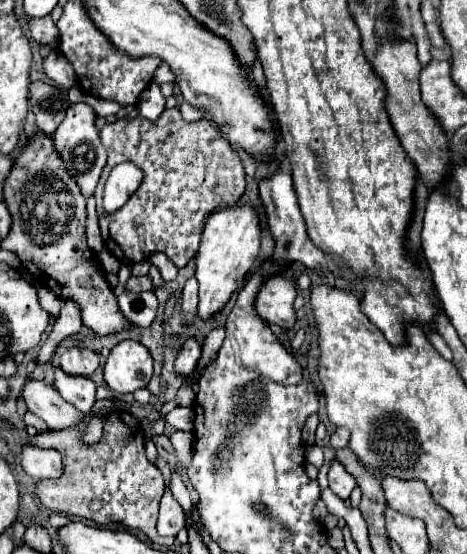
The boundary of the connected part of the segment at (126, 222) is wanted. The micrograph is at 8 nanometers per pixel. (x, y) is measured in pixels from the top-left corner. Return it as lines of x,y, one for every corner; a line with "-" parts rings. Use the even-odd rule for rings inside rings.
174,107
174,109
166,109
162,117
156,121
144,117
134,117
134,119
126,117
126,119
118,119
116,123
106,123
104,129
100,131
100,139
108,151
108,163
96,187
96,201
98,201
96,209
100,215
102,215
104,183
112,167
116,167
122,161
132,161
132,163
140,163
140,169
144,171
144,181
138,193
134,193
134,197
130,197
130,201
116,213
100,217
100,231
102,231
104,245
122,263
140,263
146,261
152,253
162,251
178,269
186,267
186,263
196,255
204,221
218,207
232,207
244,195
246,173
240,161
240,153
228,143
228,139
224,141
224,137
208,119
186,123
180,115
180,109

